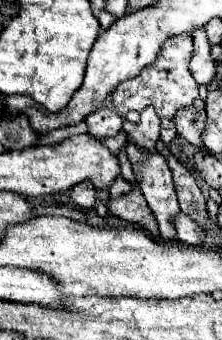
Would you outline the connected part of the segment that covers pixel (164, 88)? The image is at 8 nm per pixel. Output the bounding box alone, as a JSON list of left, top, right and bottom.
[112,34,198,118]

